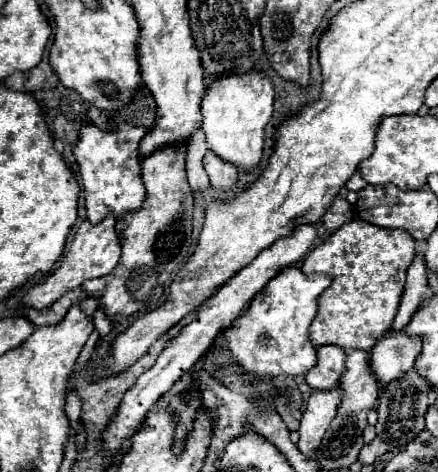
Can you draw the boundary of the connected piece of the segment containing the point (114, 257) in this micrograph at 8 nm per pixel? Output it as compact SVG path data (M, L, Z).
M108 215L108 219L104 219L98 225L92 225L88 221L84 221L80 225L80 229L74 235L74 241L68 249L68 253L64 255L64 259L60 261L60 267L54 269L48 279L36 287L32 287L28 291L28 295L24 297L22 305L24 307L36 307L36 309L46 309L50 307L56 299L60 299L64 293L68 293L74 287L80 287L84 281L88 279L96 279L96 277L104 277L108 275L116 263L120 259L120 237L116 233L116 219L112 219L112 215Z

